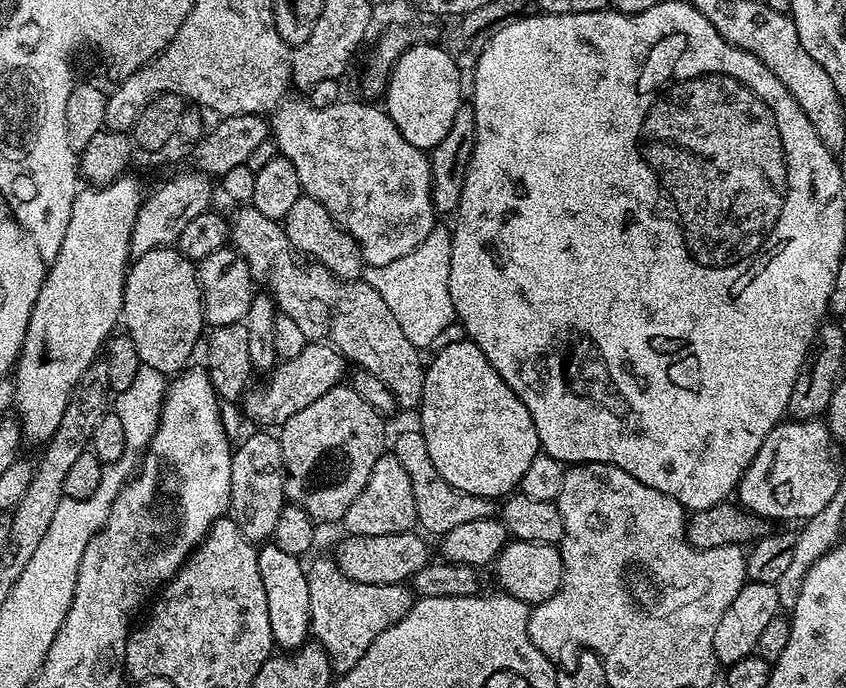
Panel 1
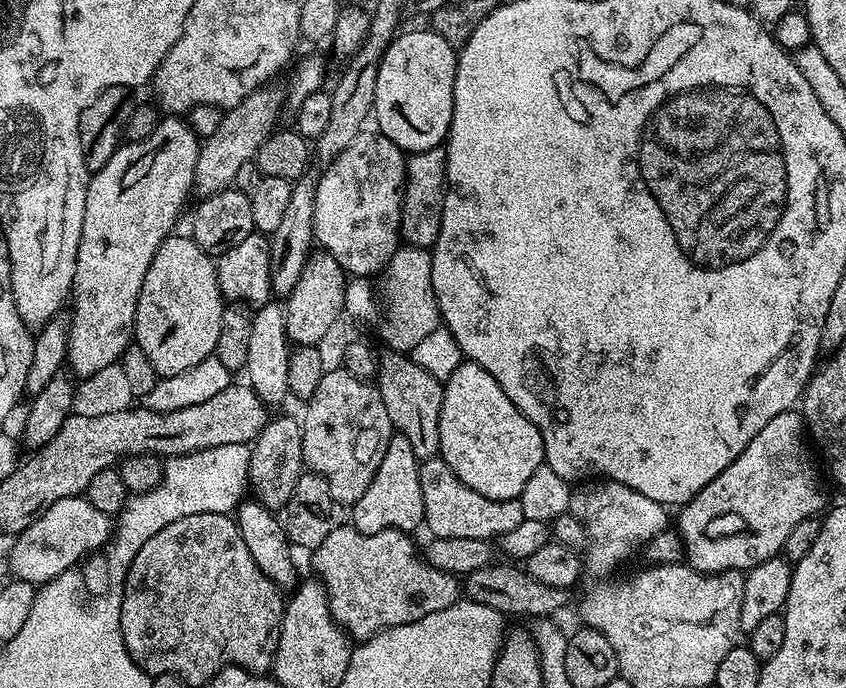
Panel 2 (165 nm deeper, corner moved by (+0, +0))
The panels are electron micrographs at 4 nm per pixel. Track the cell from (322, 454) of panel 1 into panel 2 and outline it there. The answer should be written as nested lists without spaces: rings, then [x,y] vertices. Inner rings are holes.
[[[343,367],[325,371],[318,390],[303,405],[301,436],[303,463],[307,471],[317,472],[330,486],[330,494],[337,505],[351,506],[366,494],[366,486],[386,454],[386,446],[394,434],[386,402],[382,402],[380,389],[375,383],[354,378]]]

